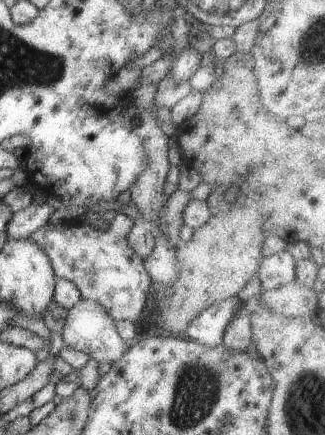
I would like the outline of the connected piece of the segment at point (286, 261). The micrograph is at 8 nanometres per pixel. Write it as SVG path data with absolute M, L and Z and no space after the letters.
M283 251L269 257L263 257L260 262L257 276L262 291L269 291L295 282L295 261L293 257Z

